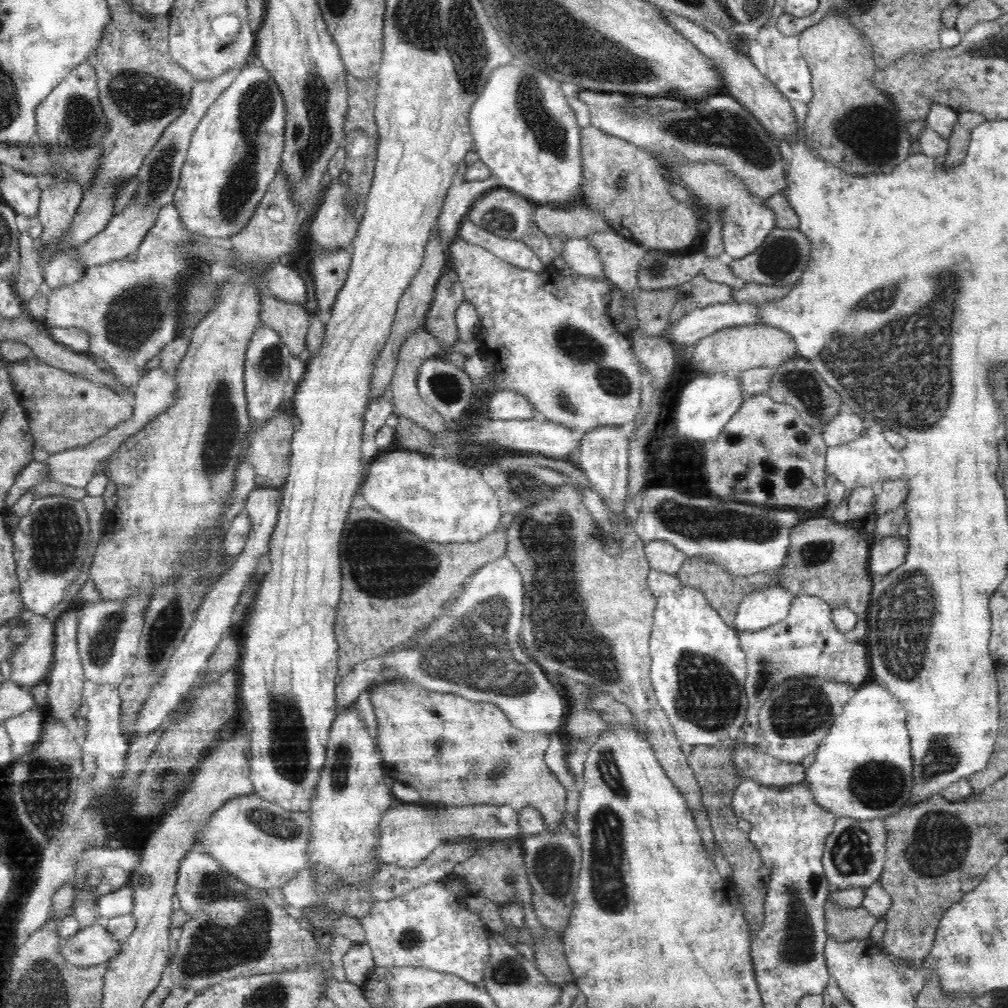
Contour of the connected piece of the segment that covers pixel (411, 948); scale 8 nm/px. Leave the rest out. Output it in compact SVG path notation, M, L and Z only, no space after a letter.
M446 881L430 882L392 900L376 901L370 912L361 920L378 967L426 967L441 973L456 975L468 983L482 983L484 968L490 956L488 938L492 933L477 913L468 909L460 897L447 886Z

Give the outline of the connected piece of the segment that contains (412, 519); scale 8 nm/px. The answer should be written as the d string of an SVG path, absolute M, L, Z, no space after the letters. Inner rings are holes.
M398 450L386 453L380 457L377 457L369 466L366 467L366 473L364 480L359 487L359 492L366 499L369 506L376 509L380 514L386 516L386 518L398 522L400 526L404 526L406 530L410 530L412 534L416 534L418 538L422 540L428 540L428 542L440 542L440 544L450 543L475 543L482 540L488 534L496 531L500 527L500 517L504 512L500 511L500 503L498 503L498 495L494 492L494 489L484 481L482 473L476 467L470 465L463 465L462 463L456 463L448 458L444 458L439 455L437 457L431 457L426 454L420 453L414 450Z

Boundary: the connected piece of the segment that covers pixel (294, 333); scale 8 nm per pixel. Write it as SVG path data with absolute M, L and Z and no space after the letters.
M274 296L262 297L262 314L260 326L269 326L278 332L282 343L294 357L311 359L306 355L306 338L309 332L311 315L300 304L284 302Z

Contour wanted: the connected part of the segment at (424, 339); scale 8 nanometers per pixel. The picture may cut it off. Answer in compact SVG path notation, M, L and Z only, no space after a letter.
M416 328L417 332L413 333L398 352L398 360L396 360L396 370L392 377L391 388L393 404L397 416L406 416L410 420L414 420L416 424L430 431L431 437L439 439L443 437L450 429L447 428L445 419L421 399L417 376L420 365L430 357L439 357L444 353L443 349L438 345L432 334L429 334L425 328Z

